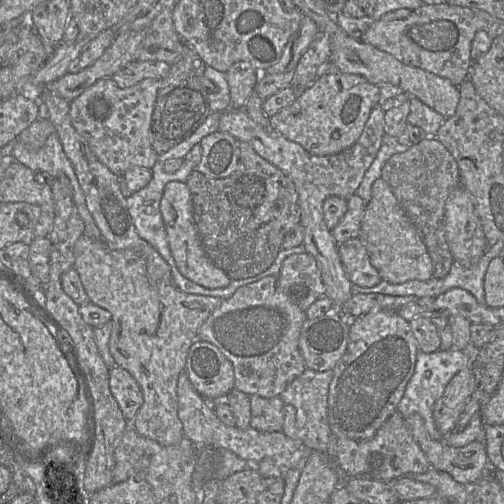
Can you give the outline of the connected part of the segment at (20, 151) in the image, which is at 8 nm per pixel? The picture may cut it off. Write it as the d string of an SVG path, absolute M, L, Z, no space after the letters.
M57 132L52 133L39 150L29 150L22 142L16 140L10 146L9 153L14 159L33 171L41 172L47 178L64 183L84 222L84 235L96 240L102 239L101 232L87 207L86 198L73 164L65 154Z

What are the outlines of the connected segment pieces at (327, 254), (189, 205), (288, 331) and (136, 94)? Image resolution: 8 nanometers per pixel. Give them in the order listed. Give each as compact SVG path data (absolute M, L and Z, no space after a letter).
M379 107L372 109L363 131L354 145L329 156L314 156L299 144L286 139L275 131L265 131L254 122L244 109L229 109L221 112L218 130L228 133L238 141L247 142L255 152L280 169L294 183L300 207L300 225L304 229L303 245L306 253L313 256L320 270L326 295L332 300L334 309L340 309L351 296L352 283L342 265L338 243L324 222L323 203L331 196L348 199L356 193L365 172L375 159L384 136L384 111Z
M169 182L160 202L160 212L167 232L171 254L180 273L190 281L208 289L225 288L231 279L206 255L193 218L193 203L185 182Z
M268 276L239 287L211 313L198 331L197 340L210 342L232 363L234 388L249 397L275 398L306 365L298 340L306 313L291 302L278 286L277 276Z
M112 77L102 78L70 104L74 128L96 157L119 177L134 167L151 170L158 160L150 141L150 126L159 87L160 81L152 78L129 88L120 88Z

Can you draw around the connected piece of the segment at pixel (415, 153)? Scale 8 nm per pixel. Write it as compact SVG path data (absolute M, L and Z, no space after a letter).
M425 137L407 151L392 155L381 171L383 179L391 188L403 211L418 231L433 265L433 277L445 277L454 261L445 238L445 203L449 193L460 185L460 173L457 162L451 153L436 137Z

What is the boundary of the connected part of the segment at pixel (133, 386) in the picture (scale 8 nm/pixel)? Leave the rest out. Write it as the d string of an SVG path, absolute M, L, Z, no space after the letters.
M116 366L109 369L110 390L125 418L132 423L144 398L142 390L135 378L125 369Z

